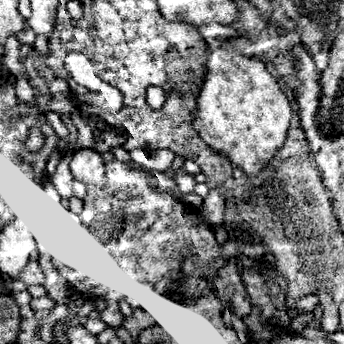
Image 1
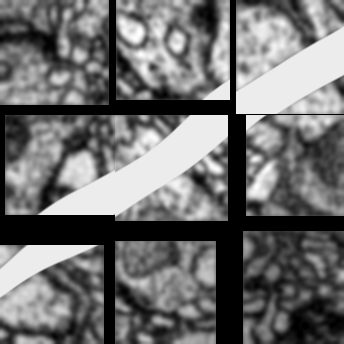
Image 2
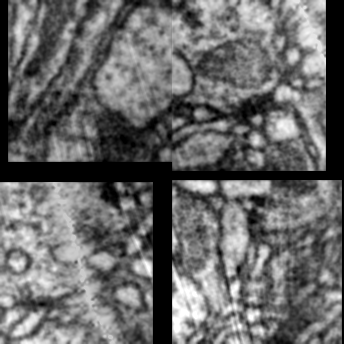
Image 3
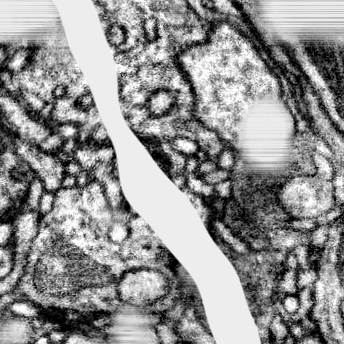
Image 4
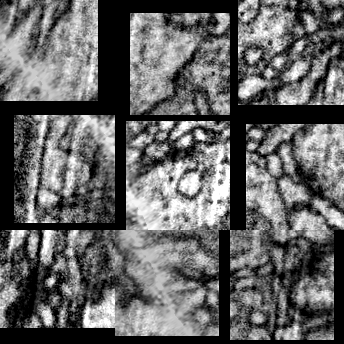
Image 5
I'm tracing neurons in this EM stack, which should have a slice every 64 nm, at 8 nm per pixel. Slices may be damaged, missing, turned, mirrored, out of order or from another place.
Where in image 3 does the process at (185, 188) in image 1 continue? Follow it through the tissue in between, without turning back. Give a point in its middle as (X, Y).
(14, 316)

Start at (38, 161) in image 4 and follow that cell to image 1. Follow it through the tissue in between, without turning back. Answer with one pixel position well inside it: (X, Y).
(86, 164)

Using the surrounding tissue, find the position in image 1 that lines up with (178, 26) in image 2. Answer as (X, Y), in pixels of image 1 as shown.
(159, 85)

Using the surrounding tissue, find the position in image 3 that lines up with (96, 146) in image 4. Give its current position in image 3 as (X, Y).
(55, 292)

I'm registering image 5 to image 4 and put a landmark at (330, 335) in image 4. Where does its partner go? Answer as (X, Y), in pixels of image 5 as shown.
(9, 306)

